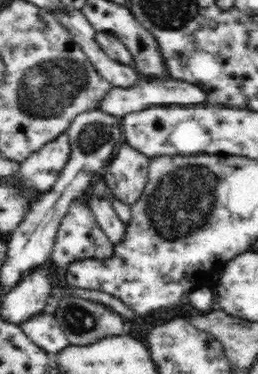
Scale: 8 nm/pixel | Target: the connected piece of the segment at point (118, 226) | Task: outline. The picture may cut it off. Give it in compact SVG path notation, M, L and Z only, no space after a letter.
M92 189L87 191L85 200L88 206L92 209L101 229L107 234L112 245L122 242L124 240L125 225L119 220L117 213L113 210L112 203L105 199L90 196L91 191Z

